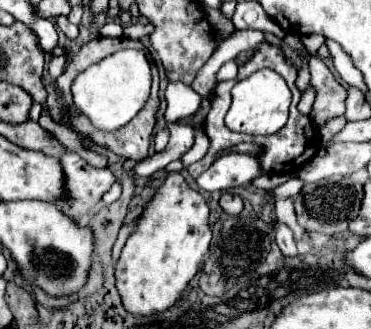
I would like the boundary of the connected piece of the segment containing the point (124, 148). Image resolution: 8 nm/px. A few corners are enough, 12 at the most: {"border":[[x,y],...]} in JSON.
{"border":[[158,81],[146,107],[122,129],[96,131],[78,111],[74,125],[116,155],[148,157],[154,115],[160,105]]}

